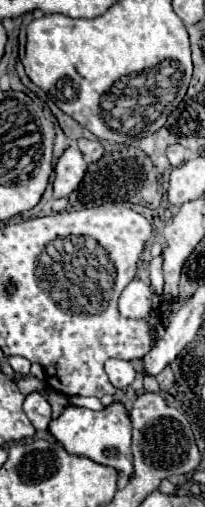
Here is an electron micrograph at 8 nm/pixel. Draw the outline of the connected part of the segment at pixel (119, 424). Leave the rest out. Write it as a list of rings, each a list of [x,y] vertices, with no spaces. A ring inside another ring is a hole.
[[[112,402],[100,412],[88,410],[88,408],[78,408],[78,406],[68,406],[56,420],[50,422],[50,434],[66,448],[68,454],[80,452],[82,456],[90,458],[99,464],[112,466],[126,478],[134,476],[134,466],[132,466],[132,424],[130,418],[124,410],[122,404]]]

